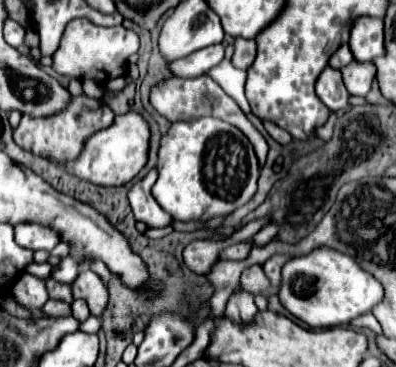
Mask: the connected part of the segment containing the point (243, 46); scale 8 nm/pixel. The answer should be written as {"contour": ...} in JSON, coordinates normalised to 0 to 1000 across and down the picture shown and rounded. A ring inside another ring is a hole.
{"contour":[[[604,104],[604,109],[593,114],[588,174],[593,174],[598,185],[624,191],[624,185],[639,174],[644,153],[649,153],[649,120],[644,120],[644,109],[609,109],[609,104]]]}

